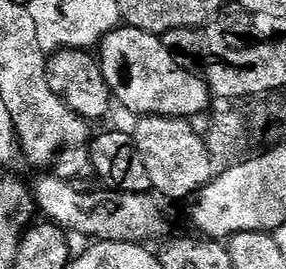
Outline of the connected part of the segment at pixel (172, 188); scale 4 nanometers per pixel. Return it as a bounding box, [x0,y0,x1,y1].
[132,115,216,200]

